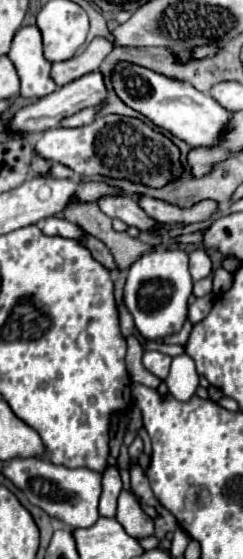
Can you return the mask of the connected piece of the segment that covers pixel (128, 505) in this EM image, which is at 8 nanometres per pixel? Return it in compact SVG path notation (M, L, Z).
M122 490L118 498L116 518L124 526L124 530L134 538L146 538L154 534L154 520L148 518L148 514L142 510L134 494L128 490Z

